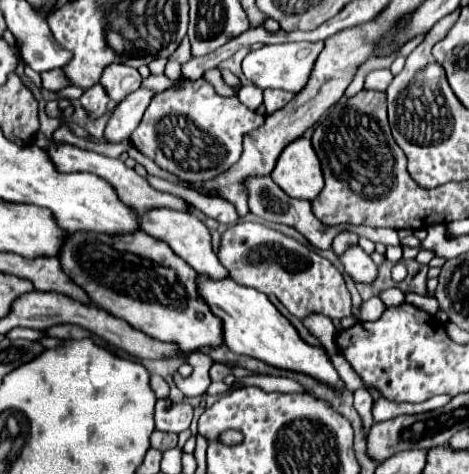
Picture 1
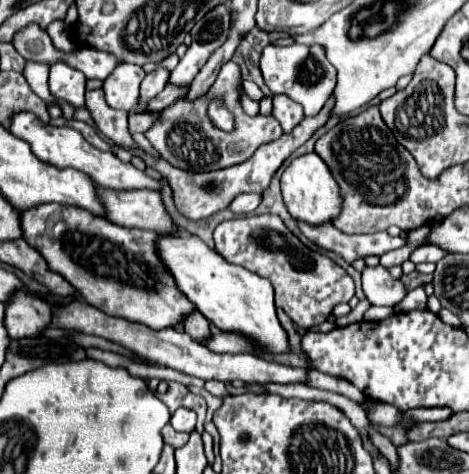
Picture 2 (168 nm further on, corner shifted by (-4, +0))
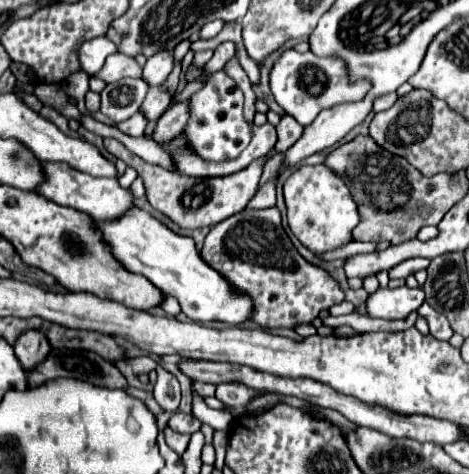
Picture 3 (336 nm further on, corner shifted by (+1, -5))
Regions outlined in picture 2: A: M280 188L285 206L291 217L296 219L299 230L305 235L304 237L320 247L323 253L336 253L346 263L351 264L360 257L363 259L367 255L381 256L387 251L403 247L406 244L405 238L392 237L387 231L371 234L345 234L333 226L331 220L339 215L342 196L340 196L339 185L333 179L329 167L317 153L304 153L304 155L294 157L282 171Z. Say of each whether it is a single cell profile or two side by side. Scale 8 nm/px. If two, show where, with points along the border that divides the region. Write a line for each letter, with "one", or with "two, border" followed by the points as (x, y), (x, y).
A: two, border (296, 220), (299, 219), (313, 225), (324, 221), (330, 222)

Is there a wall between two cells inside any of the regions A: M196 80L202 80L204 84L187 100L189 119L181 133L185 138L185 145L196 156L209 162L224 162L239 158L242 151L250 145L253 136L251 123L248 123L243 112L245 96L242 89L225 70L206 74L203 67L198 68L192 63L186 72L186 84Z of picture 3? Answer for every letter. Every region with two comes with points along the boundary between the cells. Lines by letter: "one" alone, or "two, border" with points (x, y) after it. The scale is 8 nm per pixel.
A: one

